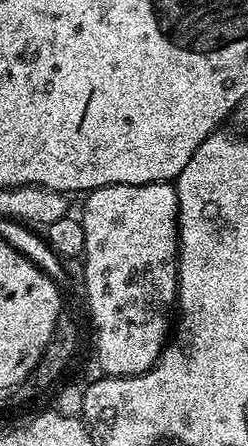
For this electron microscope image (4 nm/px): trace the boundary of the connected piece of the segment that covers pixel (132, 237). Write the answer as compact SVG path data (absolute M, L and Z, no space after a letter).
M171 182L146 185L119 183L87 192L83 199L84 212L79 212L78 218L86 233L82 256L84 291L88 294L88 311L92 314L92 327L96 330L96 359L105 376L141 375L149 371L164 352L170 339L170 316L177 306L176 257L180 210L176 189Z

